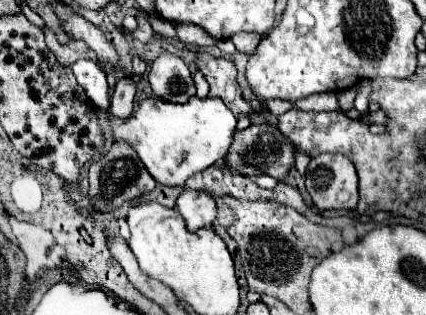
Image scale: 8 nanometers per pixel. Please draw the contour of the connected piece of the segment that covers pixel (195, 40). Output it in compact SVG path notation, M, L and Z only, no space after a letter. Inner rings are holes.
M176 23L176 33L178 33L178 39L182 43L190 43L196 47L216 45L216 39L212 39L212 35L208 35L204 29L188 25L188 23Z

